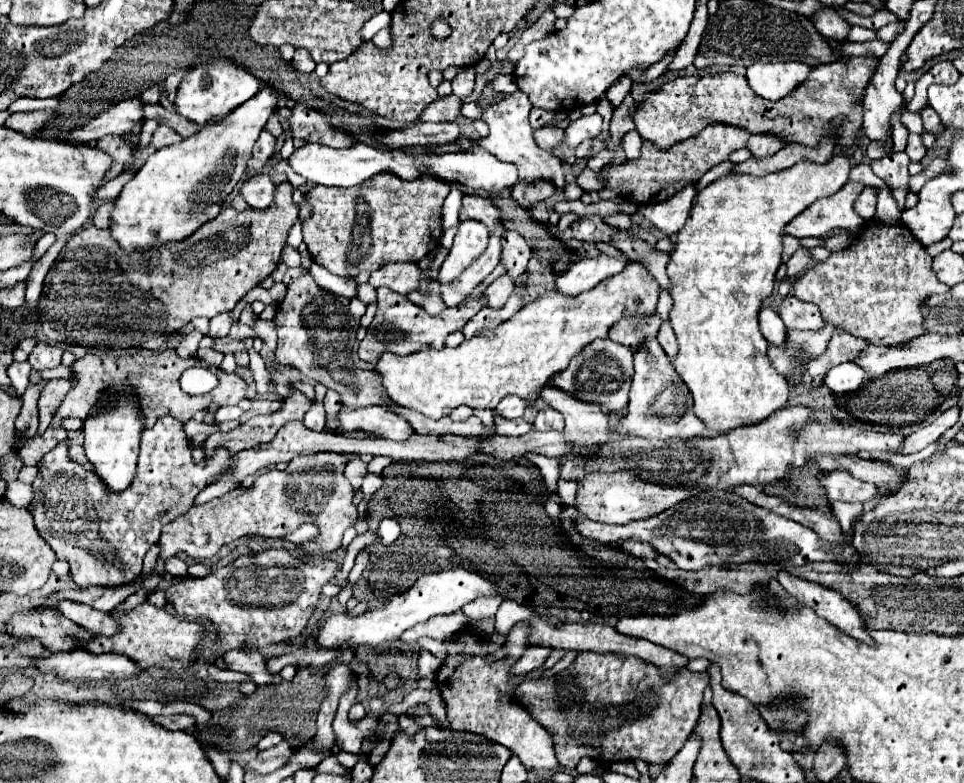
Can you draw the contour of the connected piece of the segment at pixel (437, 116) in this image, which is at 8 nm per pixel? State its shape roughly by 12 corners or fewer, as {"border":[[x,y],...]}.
{"border":[[455,94],[439,96],[421,114],[423,122],[451,122],[461,112]]}

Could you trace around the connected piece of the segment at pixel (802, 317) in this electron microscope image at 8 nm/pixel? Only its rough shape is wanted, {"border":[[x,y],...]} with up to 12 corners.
{"border":[[787,296],[779,316],[787,328],[817,330],[825,322],[815,304]]}

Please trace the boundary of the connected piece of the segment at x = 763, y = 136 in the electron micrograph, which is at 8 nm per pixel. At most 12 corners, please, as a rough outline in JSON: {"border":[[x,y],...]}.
{"border":[[751,134],[753,156],[771,156],[785,146],[783,136]]}

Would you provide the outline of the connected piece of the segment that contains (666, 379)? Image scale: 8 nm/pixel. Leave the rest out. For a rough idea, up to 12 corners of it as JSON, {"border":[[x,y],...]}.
{"border":[[655,338],[635,350],[619,432],[707,436]]}

